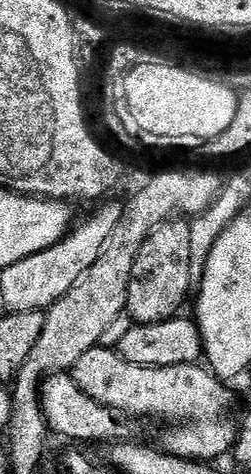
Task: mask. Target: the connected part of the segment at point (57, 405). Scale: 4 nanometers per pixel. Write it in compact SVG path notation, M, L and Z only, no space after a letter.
M73 373L52 374L45 379L40 387L40 401L51 431L62 438L75 438L78 442L116 444L139 437L140 422L135 415L120 408L105 406L100 400L96 400L80 384L76 384Z

